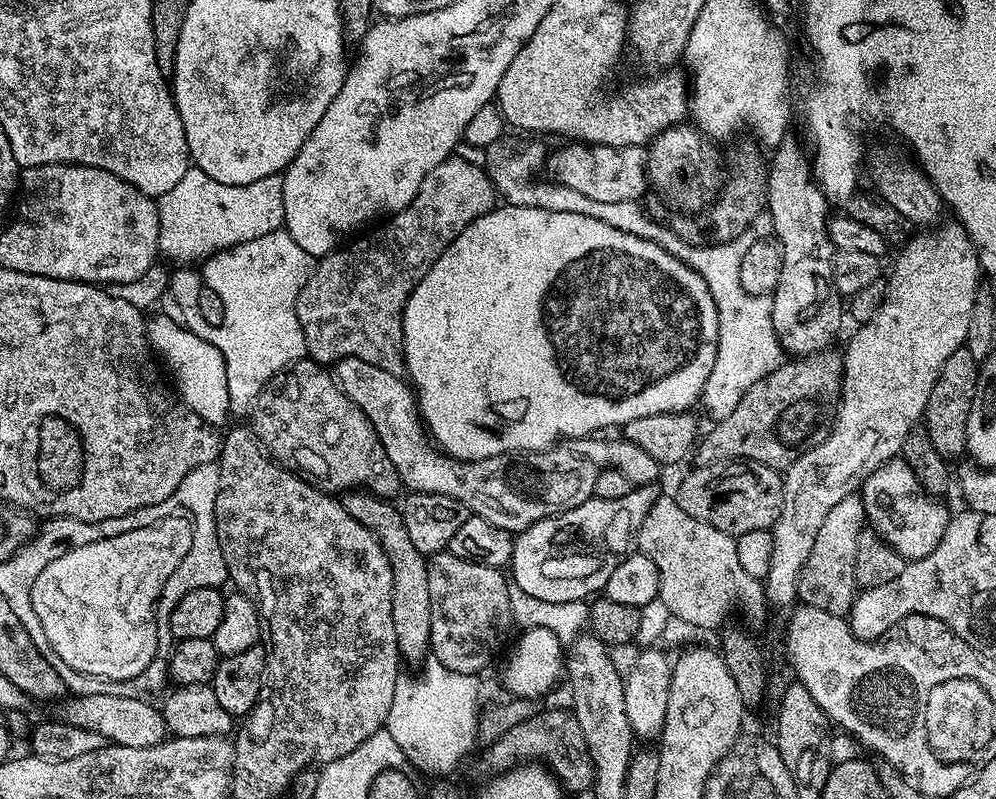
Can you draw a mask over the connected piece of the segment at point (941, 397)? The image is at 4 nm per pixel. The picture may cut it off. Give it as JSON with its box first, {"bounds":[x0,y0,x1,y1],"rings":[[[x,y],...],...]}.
{"bounds":[922,346,980,462],"rings":[[[965,346],[954,350],[950,358],[946,358],[946,366],[938,374],[938,382],[934,382],[934,390],[930,390],[930,398],[926,402],[926,410],[922,417],[922,427],[928,432],[934,449],[944,461],[952,462],[955,456],[964,456],[966,452],[966,421],[970,419],[970,406],[976,393],[976,380],[980,376],[978,356]]]}

